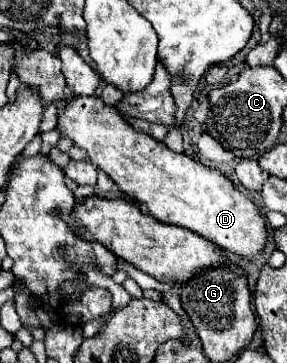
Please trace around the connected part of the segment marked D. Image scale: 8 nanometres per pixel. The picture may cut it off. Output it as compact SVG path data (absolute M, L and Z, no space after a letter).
M75 96L57 116L59 134L63 138L69 138L73 146L87 152L87 158L93 166L101 168L105 174L111 176L111 180L119 186L121 192L125 192L131 200L137 200L139 204L147 206L149 214L165 224L183 226L213 244L235 252L245 258L253 258L261 254L267 234L265 234L265 220L259 216L257 206L239 190L233 188L233 182L225 178L219 170L209 168L185 154L171 152L163 142L151 140L151 136L143 136L143 132L135 132L123 118L119 118L119 112L111 106L105 106L99 96Z

